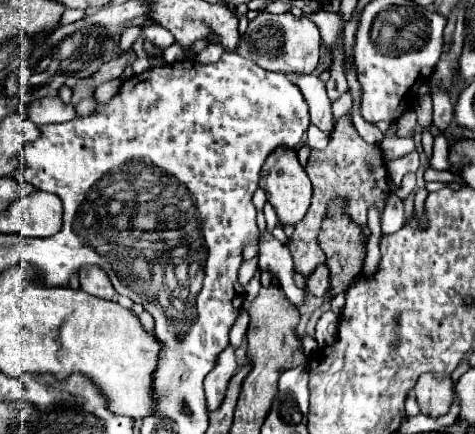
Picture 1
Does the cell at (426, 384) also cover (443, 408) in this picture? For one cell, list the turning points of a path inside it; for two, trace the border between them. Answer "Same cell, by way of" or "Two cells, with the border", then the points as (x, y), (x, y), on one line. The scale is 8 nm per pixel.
Same cell, by way of (435, 388)

